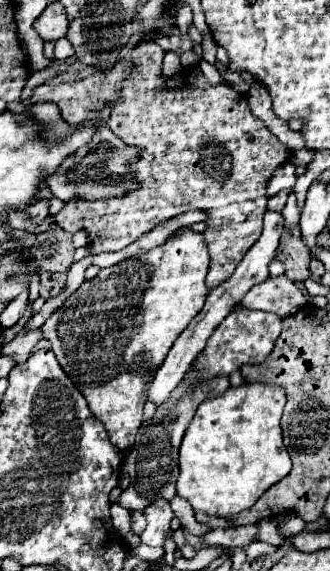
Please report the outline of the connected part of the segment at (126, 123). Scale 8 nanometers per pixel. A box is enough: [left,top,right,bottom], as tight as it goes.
[30,41,292,289]

